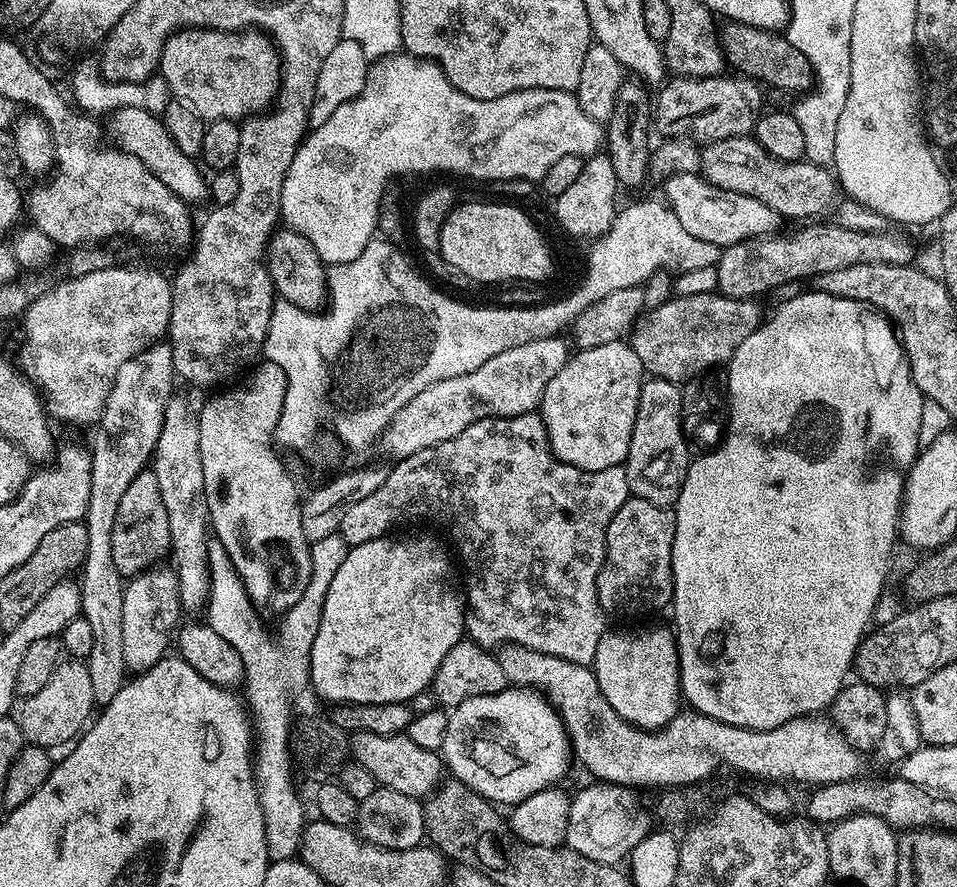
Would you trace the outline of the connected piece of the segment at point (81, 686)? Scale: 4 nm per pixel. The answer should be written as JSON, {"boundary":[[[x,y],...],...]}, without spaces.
{"boundary":[[[65,659],[54,670],[50,682],[46,682],[38,694],[27,697],[23,704],[24,709],[18,713],[18,719],[28,744],[37,744],[39,748],[49,750],[56,750],[59,744],[71,745],[85,731],[96,704],[87,663]]]}

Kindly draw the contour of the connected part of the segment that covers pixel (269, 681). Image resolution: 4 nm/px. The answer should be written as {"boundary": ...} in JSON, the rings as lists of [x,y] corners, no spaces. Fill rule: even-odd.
{"boundary":[[[224,559],[222,566],[215,569],[212,577],[212,590],[206,605],[207,612],[209,611],[206,623],[214,630],[214,634],[226,638],[226,642],[230,642],[230,646],[234,646],[234,650],[242,658],[243,687],[248,688],[246,707],[250,713],[254,733],[254,775],[258,802],[262,806],[266,826],[268,859],[290,860],[299,853],[306,823],[304,808],[300,805],[300,798],[292,782],[292,758],[288,754],[292,688],[309,687],[308,655],[314,646],[314,634],[318,634],[318,622],[322,618],[324,598],[320,594],[309,595],[306,600],[308,608],[300,606],[295,609],[296,621],[292,624],[292,632],[281,634],[280,649],[276,649],[275,642],[266,633],[260,632],[261,617],[253,608],[252,601],[244,595],[243,584],[237,580],[231,562]]]}

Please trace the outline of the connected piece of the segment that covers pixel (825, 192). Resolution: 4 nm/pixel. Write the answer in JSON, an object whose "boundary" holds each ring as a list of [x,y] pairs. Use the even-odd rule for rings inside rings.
{"boundary":[[[751,135],[713,140],[703,145],[700,154],[700,172],[704,179],[722,190],[746,194],[766,202],[777,217],[789,216],[798,222],[820,218],[824,211],[837,203],[838,181],[827,167],[809,164],[804,160],[776,160]],[[807,216],[812,216],[808,217]]]}

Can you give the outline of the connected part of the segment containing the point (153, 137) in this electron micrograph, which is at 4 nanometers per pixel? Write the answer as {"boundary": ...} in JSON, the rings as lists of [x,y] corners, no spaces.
{"boundary":[[[118,108],[111,113],[110,119],[112,121],[108,128],[106,124],[106,132],[112,135],[111,143],[124,152],[134,154],[134,158],[142,161],[179,200],[195,206],[209,199],[209,181],[200,173],[201,165],[174,146],[174,140],[164,129],[163,119],[159,115],[144,108]]]}

